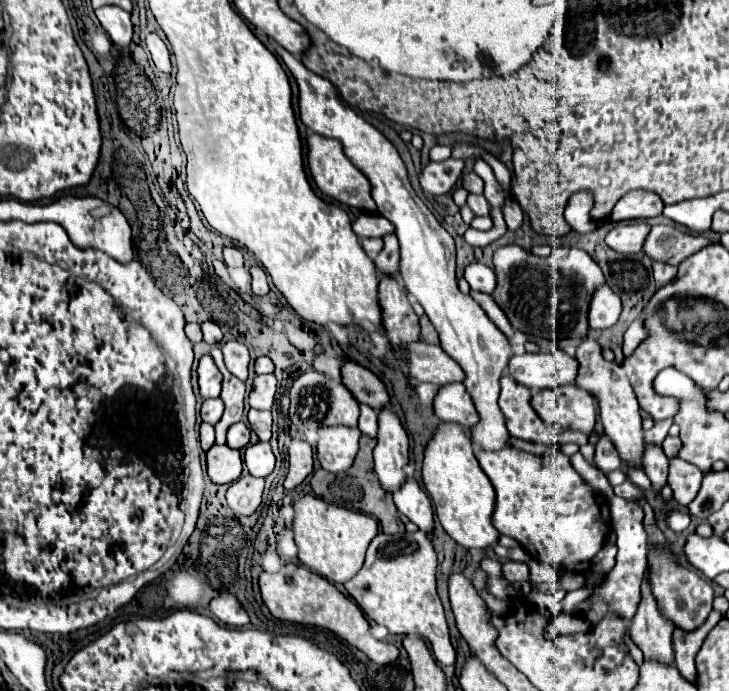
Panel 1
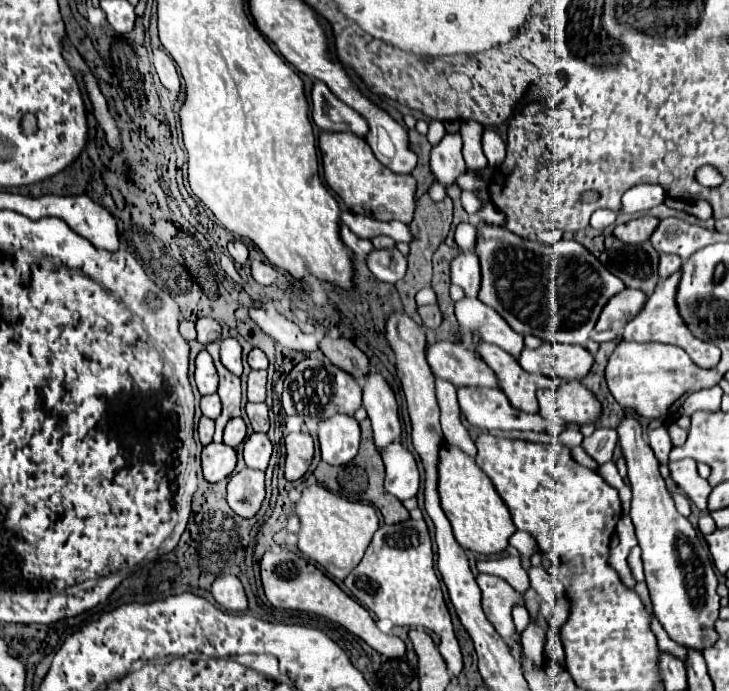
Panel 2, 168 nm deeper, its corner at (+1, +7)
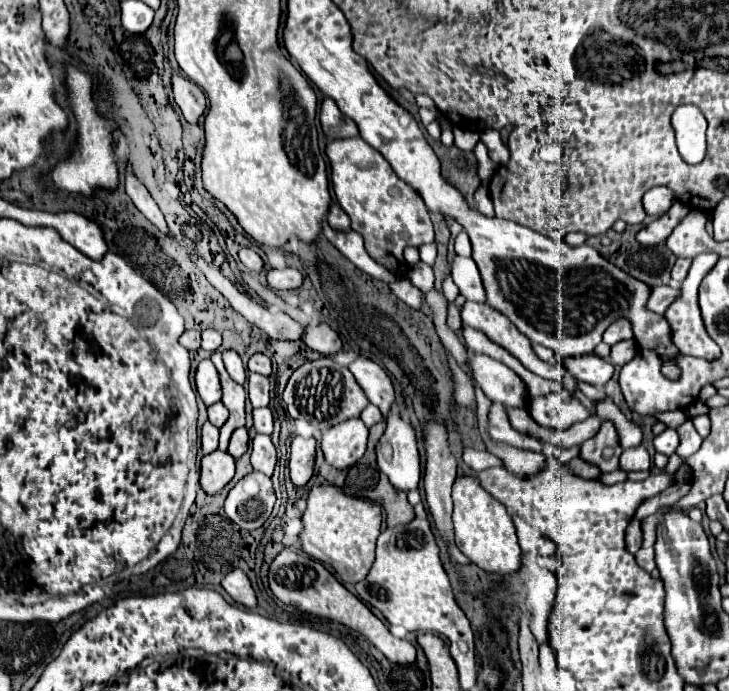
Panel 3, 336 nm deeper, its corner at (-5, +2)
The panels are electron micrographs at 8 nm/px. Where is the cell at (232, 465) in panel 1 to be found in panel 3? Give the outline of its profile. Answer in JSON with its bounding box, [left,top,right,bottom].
[200,450,234,494]

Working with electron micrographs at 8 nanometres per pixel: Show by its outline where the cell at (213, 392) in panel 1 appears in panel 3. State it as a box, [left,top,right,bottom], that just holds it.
[196,360,222,406]

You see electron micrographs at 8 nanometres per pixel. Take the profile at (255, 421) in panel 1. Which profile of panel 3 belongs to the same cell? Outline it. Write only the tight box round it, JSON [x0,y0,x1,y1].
[254,408,272,434]

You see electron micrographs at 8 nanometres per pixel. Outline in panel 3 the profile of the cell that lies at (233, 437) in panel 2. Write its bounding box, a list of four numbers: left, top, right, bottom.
[228,428,248,458]

